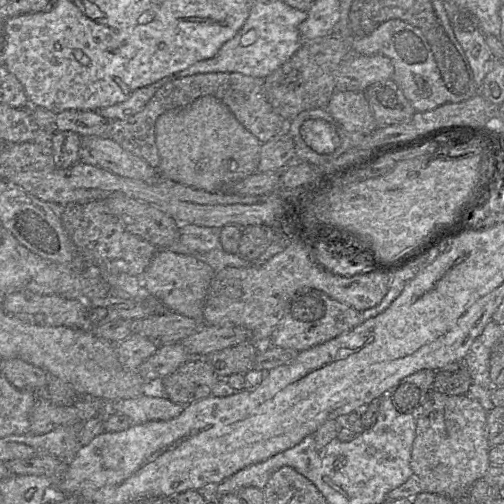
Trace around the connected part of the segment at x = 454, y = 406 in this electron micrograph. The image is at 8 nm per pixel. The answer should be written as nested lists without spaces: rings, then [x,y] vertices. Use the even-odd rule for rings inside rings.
[[[429,392],[416,416],[416,433],[410,461],[413,476],[421,481],[424,492],[461,498],[467,496],[475,481],[484,477],[492,466],[486,431],[487,413],[469,395],[449,396]]]

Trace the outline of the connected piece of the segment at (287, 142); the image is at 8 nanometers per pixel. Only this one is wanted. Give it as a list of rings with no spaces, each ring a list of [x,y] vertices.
[[[285,134],[262,144],[257,171],[261,173],[283,170],[294,160],[295,145],[292,137]]]

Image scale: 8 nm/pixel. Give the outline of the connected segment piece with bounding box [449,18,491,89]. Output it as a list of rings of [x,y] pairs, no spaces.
[[[449,18],[449,21],[468,61],[474,83],[477,89],[479,89],[485,77],[486,64],[491,59],[491,53],[485,42],[485,36],[478,28],[473,31],[465,31],[460,29],[453,22],[452,18]]]

